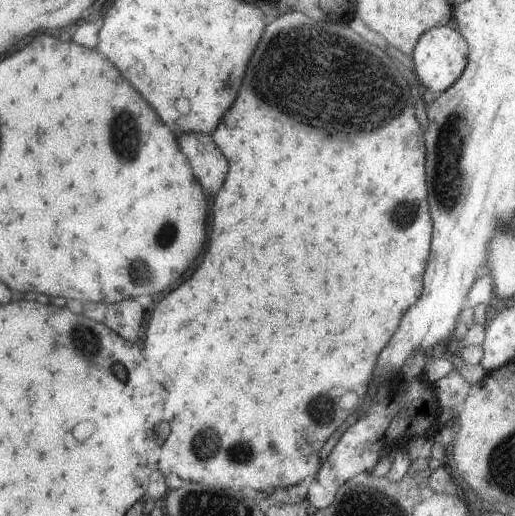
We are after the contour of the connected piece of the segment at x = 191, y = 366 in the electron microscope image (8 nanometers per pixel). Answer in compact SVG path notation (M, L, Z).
M257 47L255 55L251 57L251 63L247 67L247 75L245 75L245 81L241 85L241 91L239 91L239 97L237 101L233 103L233 107L229 111L225 112L225 117L221 117L217 129L213 131L214 142L219 145L219 149L223 151L223 155L227 157L229 161L229 175L227 175L227 181L225 185L221 187L221 191L217 193L215 197L215 205L213 205L213 231L211 231L211 239L209 239L209 247L207 247L207 253L205 253L205 263L201 263L201 267L197 269L195 277L191 275L187 281L183 281L177 289L173 289L169 295L165 295L158 305L152 307L152 318L147 329L147 335L145 335L145 345L147 345L147 351L143 351L147 363L149 363L149 371L151 371L151 381L157 383L157 409L161 409L161 421L157 423L159 427L165 427L165 443L161 445L161 461L159 461L159 467L167 473L177 473L181 479L187 479L187 481L194 481L200 484L210 485L211 487L221 487L234 490L242 490L245 492L253 493L253 491L266 491L271 489L277 489L278 487L291 487L298 483L309 482L318 474L319 468L319 451L323 447L324 443L333 435L333 432L337 430L342 423L353 415L356 409L361 408L363 401L369 391L370 383L374 377L374 369L376 367L376 359L379 352L391 341L395 330L400 324L403 314L418 300L418 297L422 294L424 286L423 278L425 275L425 265L429 261L429 247L431 247L431 231L433 231L433 223L431 223L431 215L429 215L429 203L427 203L427 174L425 165L425 155L427 155L426 141L424 138L424 130L418 117L416 116L415 109L411 105L411 101L407 101L407 105L401 107L401 111L393 111L395 113L391 119L385 119L381 127L377 129L371 129L371 131L357 131L357 133L351 133L351 135L327 135L323 129L315 129L311 125L305 125L301 121L297 121L295 117L283 113L279 107L275 107L273 103L269 103L267 99L263 99L257 91L257 85L259 83L259 77L257 75L269 75L269 67L289 67L289 59L285 59L285 55L281 55L283 51L281 49L275 49L275 47Z

